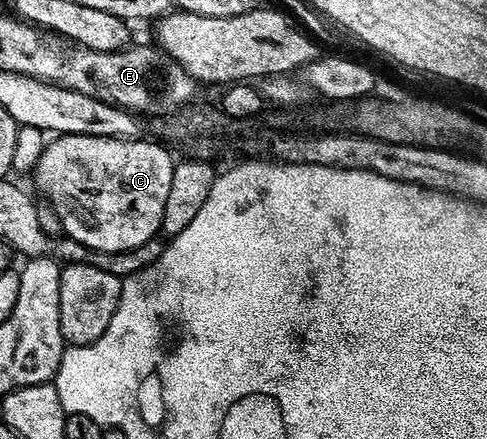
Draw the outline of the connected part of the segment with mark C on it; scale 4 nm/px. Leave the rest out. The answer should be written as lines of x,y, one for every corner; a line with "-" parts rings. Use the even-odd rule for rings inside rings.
59,136
52,139
47,145
47,149
41,154
41,158
35,163
33,169
33,177
35,176
35,184
43,191
46,203
61,218
61,226
64,233
70,239
75,240
78,244
83,244
87,248
96,248
99,252
116,252
117,250
129,250
141,246
145,242
156,239
157,233
160,231
163,222
163,211
165,210
165,197
169,195
169,182
173,179
173,170
176,161
171,160
171,156
159,144
150,144
147,138
136,138
133,140
118,140
112,136
-
111,204
111,208
116,212
116,216
103,216
107,212
107,207
-
79,208
87,216
99,215
96,220
79,220

